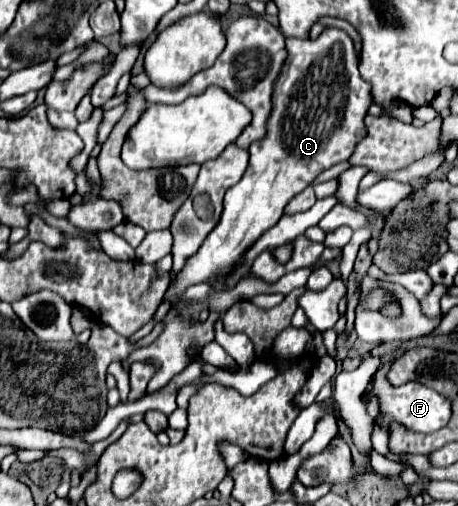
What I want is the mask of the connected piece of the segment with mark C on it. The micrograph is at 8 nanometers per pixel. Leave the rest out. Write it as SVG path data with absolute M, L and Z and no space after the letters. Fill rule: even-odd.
M328 27L312 41L286 39L286 51L288 57L274 83L274 107L266 121L266 135L250 145L250 165L242 181L228 189L222 221L170 285L166 297L172 301L186 285L224 279L244 251L278 223L290 199L312 185L324 169L348 159L358 141L366 137L364 117L374 103L372 87L358 73L358 57L348 33ZM294 113L304 113L306 125L296 125Z

